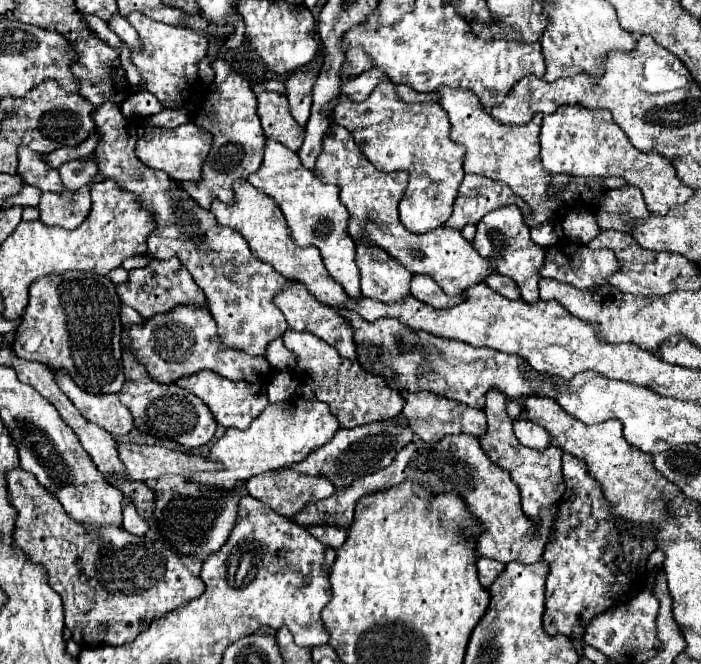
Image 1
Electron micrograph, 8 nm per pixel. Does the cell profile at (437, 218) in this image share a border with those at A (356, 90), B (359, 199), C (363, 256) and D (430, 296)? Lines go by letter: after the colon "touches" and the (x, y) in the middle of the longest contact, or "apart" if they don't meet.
A: touches (369, 94)
B: touches (386, 171)
C: apart
D: apart

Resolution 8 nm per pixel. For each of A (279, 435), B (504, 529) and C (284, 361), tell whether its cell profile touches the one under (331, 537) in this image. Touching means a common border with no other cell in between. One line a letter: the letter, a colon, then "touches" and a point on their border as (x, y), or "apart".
A: apart
B: touches (327, 524)
C: apart

